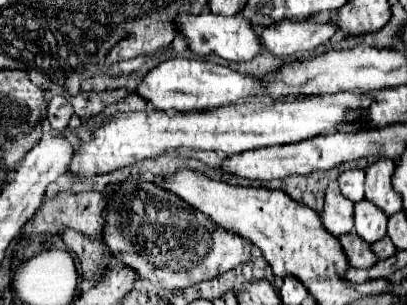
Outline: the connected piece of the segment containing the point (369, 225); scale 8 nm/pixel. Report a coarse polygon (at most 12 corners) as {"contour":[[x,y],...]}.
{"contour":[[367,199],[355,203],[355,233],[383,239],[387,215]]}

